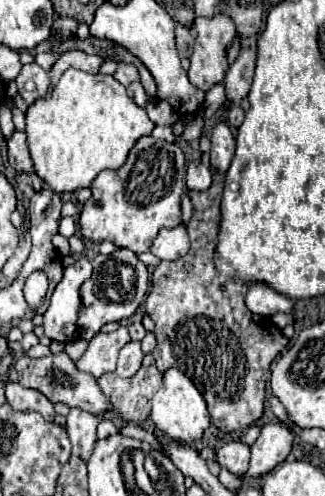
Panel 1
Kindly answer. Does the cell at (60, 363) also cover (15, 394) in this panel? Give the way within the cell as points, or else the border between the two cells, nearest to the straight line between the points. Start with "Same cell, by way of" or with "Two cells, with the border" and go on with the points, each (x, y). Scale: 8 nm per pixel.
Two cells, with the border (6, 380), (14, 381), (26, 388), (34, 388), (34, 390), (42, 392), (55, 405)

